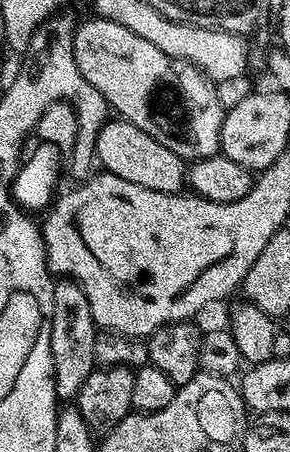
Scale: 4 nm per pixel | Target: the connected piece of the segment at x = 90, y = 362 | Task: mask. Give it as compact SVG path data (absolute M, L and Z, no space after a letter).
M60 279L52 287L52 322L50 323L50 355L54 367L57 398L75 398L92 371L97 368L94 359L94 339L98 326L90 311L90 303L77 281Z

